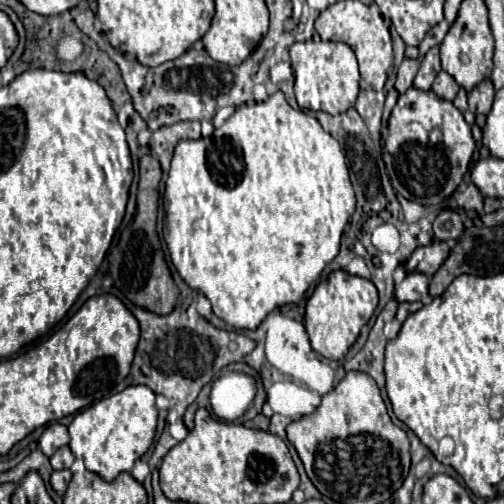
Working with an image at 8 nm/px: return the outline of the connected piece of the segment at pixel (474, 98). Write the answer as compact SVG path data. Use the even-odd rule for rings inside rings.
M490 81L480 83L474 91L470 91L468 95L468 103L470 103L470 111L472 113L480 113L486 115L492 109L492 101L494 101L494 87Z

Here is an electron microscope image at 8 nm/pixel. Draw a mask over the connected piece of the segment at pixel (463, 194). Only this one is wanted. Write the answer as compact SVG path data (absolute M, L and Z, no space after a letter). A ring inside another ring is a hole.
M468 183L462 191L456 191L454 197L456 197L460 209L478 211L478 213L484 211L484 197L482 197L480 189L476 185L472 185L472 183Z

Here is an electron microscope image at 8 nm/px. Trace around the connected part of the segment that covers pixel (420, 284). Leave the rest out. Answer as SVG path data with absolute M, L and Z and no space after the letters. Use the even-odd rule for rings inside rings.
M422 273L406 275L406 279L394 289L394 299L398 303L422 301L424 297L428 297L428 277Z

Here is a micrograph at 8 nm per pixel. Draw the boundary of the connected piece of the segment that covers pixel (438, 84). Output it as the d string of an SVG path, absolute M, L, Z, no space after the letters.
M440 71L436 75L436 81L432 85L432 91L440 97L440 99L446 99L446 101L454 101L456 93L458 93L458 83L446 73L446 71Z

